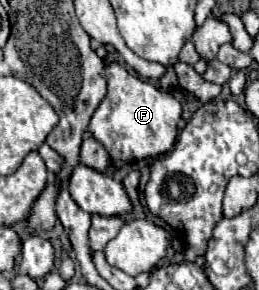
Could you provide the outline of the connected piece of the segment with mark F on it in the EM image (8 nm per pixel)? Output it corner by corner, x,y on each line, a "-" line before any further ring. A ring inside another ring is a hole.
117,62
107,64
107,96
101,100
95,110
89,132
105,146
113,160
143,160
143,158
159,158
169,152
177,138
177,122
181,120
181,102
173,98
169,92
153,86
147,80
131,74

